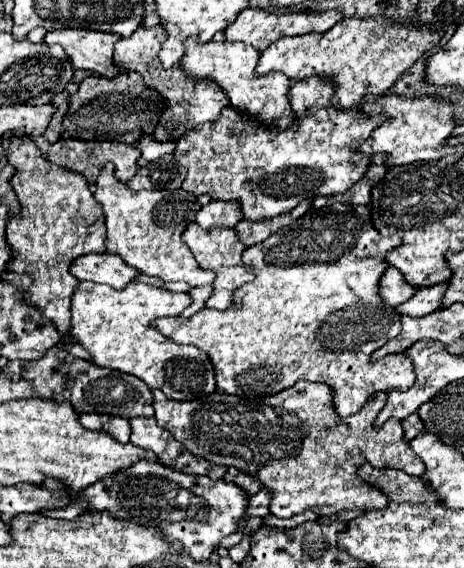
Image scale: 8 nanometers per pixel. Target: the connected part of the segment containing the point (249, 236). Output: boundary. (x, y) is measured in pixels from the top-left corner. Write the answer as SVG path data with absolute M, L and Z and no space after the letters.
M312 200L302 202L302 204L298 204L292 212L288 212L288 214L284 214L284 216L276 216L276 218L272 218L272 220L262 220L260 224L252 224L250 220L242 220L242 222L236 226L238 236L240 236L240 240L242 240L246 246L260 244L260 242L264 242L272 232L280 230L282 226L288 226L290 222L294 222L296 218L300 218L302 214L306 214L306 212L310 210L310 206L312 206Z

